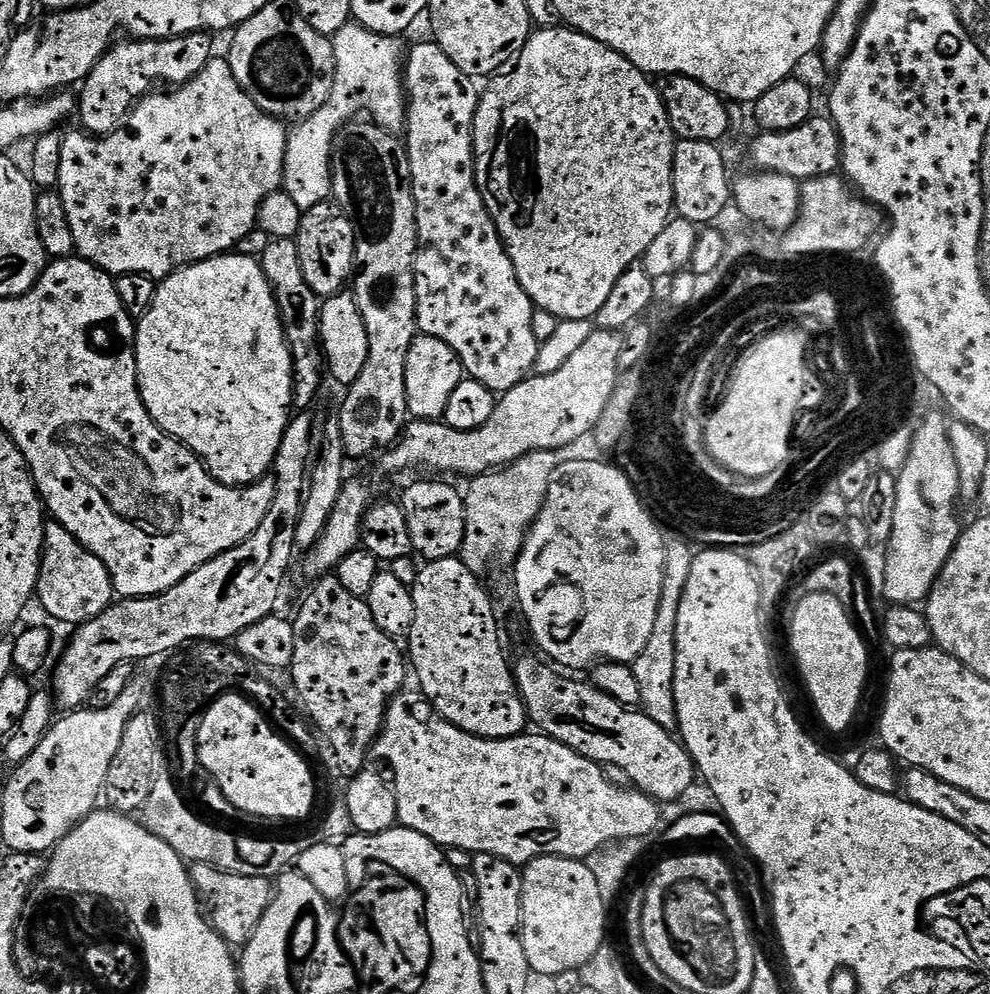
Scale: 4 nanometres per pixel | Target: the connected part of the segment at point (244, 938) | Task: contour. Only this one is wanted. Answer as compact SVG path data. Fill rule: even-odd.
M209 864L191 865L190 875L200 907L204 909L213 930L233 949L243 949L244 945L250 942L254 930L258 930L258 922L262 922L262 914L266 914L270 906L274 891L273 881L223 872L221 868Z

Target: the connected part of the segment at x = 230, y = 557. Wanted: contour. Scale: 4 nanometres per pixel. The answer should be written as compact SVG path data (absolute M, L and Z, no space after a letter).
M296 414L288 421L288 429L280 443L274 465L274 502L270 502L270 510L266 510L266 518L262 518L262 526L250 534L238 546L218 554L210 562L198 566L182 582L178 582L170 590L157 596L137 596L135 598L120 598L111 604L98 618L88 620L79 625L56 668L56 692L54 700L64 710L80 710L92 699L94 686L114 670L114 666L148 660L151 656L163 657L171 654L197 640L215 640L228 642L246 626L254 626L262 618L273 615L277 611L276 603L280 600L280 591L284 588L284 579L288 576L288 563L292 560L292 552L297 551L296 531L304 509L304 495L308 493L310 465L314 460L314 445L318 440L318 424L308 417L308 414Z

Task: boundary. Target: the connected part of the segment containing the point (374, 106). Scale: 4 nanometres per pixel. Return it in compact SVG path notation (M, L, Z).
M350 22L338 30L332 40L336 59L336 77L330 98L322 110L299 121L289 131L284 163L282 191L290 194L302 210L325 203L332 194L332 144L340 129L365 108L367 115L389 130L400 130L406 124L406 93L402 79L401 41L383 36Z

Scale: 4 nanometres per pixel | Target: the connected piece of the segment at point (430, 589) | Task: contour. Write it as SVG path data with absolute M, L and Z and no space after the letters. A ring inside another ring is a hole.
M456 556L425 563L419 569L417 580L411 586L414 598L414 626L406 637L406 652L410 664L416 667L419 691L433 704L436 712L452 725L476 737L501 740L519 736L529 727L528 711L516 686L513 665L504 657L500 645L500 628L496 625L496 612L486 589L480 585L481 577L468 569Z

